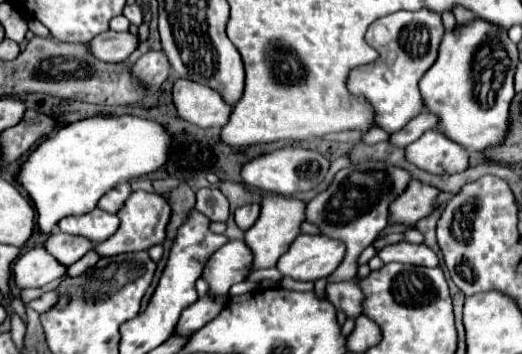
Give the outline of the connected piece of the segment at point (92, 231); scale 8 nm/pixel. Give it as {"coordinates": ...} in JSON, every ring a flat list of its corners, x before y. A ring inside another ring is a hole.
{"coordinates":[[93,209,85,215,77,215,77,217,65,217,59,223,59,229,63,229,63,233,85,237,93,245,111,237,117,231,117,227,119,227,119,219,101,209]]}

